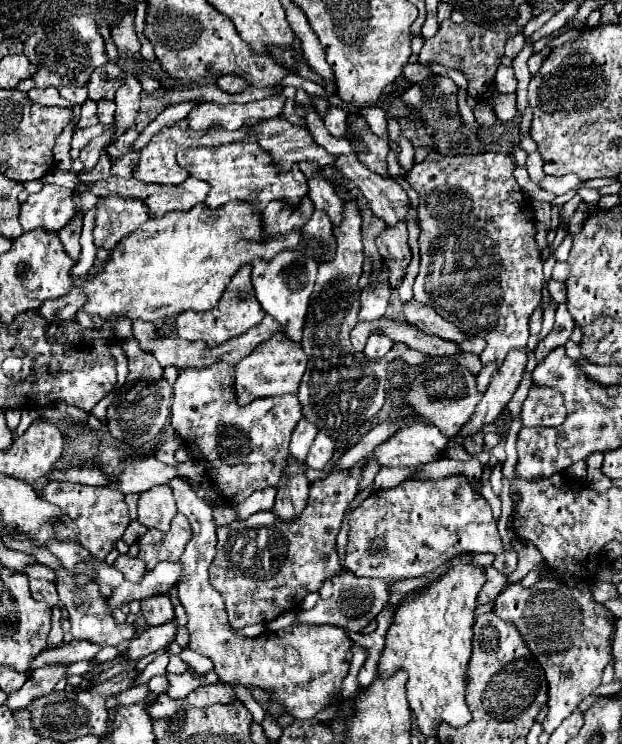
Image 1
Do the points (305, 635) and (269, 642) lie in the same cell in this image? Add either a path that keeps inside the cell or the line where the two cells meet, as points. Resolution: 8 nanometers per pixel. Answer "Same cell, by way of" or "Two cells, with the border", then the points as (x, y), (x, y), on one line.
Same cell, by way of (289, 639)

